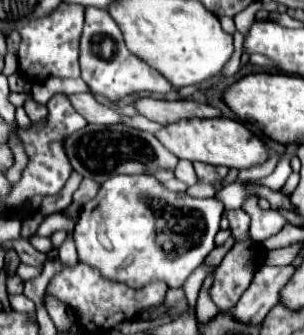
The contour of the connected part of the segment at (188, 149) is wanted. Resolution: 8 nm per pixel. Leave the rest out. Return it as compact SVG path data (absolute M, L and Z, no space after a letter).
M218 117L218 119L186 119L174 125L164 125L156 133L166 149L170 149L178 159L202 161L210 165L226 165L230 169L248 169L260 165L268 157L268 147L240 121Z

